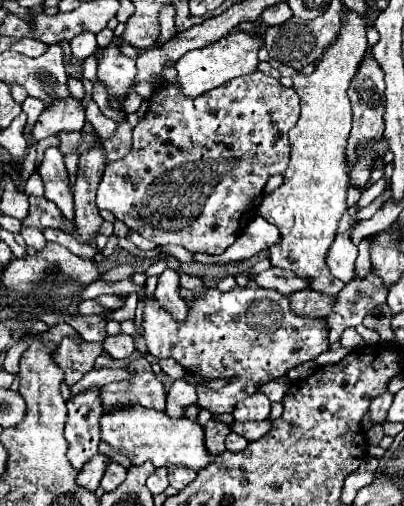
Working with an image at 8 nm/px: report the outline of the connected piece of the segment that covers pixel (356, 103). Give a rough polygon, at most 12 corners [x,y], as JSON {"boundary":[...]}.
{"boundary":[[372,56],[350,82],[352,132],[348,166],[356,146],[384,132],[384,72]]}

